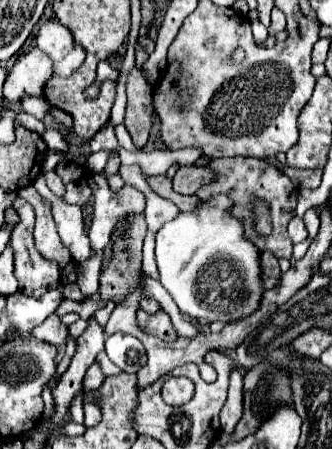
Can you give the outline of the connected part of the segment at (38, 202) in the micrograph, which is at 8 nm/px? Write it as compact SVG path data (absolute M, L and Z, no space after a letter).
M33 185L25 187L25 189L19 189L17 191L25 201L29 201L35 209L35 215L37 215L37 223L35 223L35 247L37 251L47 257L49 261L55 261L59 263L59 267L65 267L67 261L71 263L71 255L69 255L69 249L61 243L59 235L57 235L57 227L53 223L53 217L51 217L51 205L35 191Z

